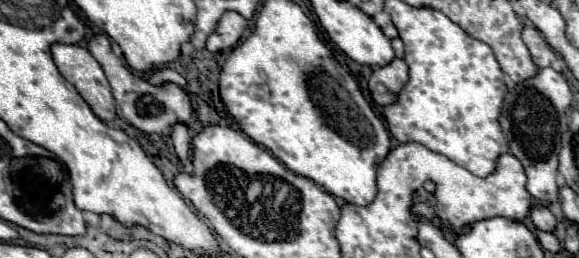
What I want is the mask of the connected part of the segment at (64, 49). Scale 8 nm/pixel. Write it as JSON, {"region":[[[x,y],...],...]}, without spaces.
{"region":[[[53,43],[51,53],[61,75],[71,85],[75,85],[75,89],[87,101],[93,113],[103,121],[115,119],[111,87],[95,57],[79,45],[65,45],[65,43]]]}

